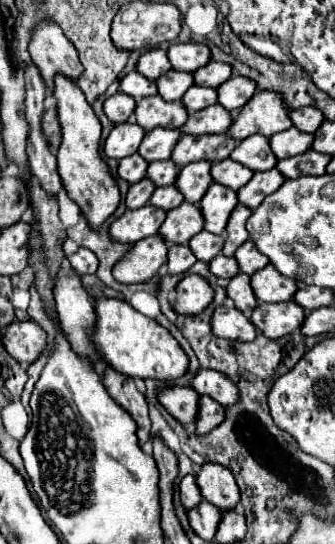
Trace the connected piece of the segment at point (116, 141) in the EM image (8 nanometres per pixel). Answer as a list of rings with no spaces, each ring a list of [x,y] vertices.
[[[133,122],[117,124],[105,140],[105,154],[117,160],[131,156],[139,150],[143,136],[145,136],[145,130],[139,124],[133,124]]]

